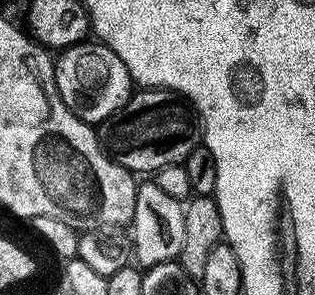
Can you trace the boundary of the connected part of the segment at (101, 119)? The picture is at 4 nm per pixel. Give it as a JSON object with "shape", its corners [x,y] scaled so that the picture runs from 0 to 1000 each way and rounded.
{"shape":[[[273,142],[244,149],[190,180],[190,203],[181,217],[181,312],[190,349],[210,353],[216,366],[248,383],[273,420],[317,427],[349,407],[365,383],[429,319],[429,275],[422,254],[403,237],[400,214],[343,153],[317,142]]]}

